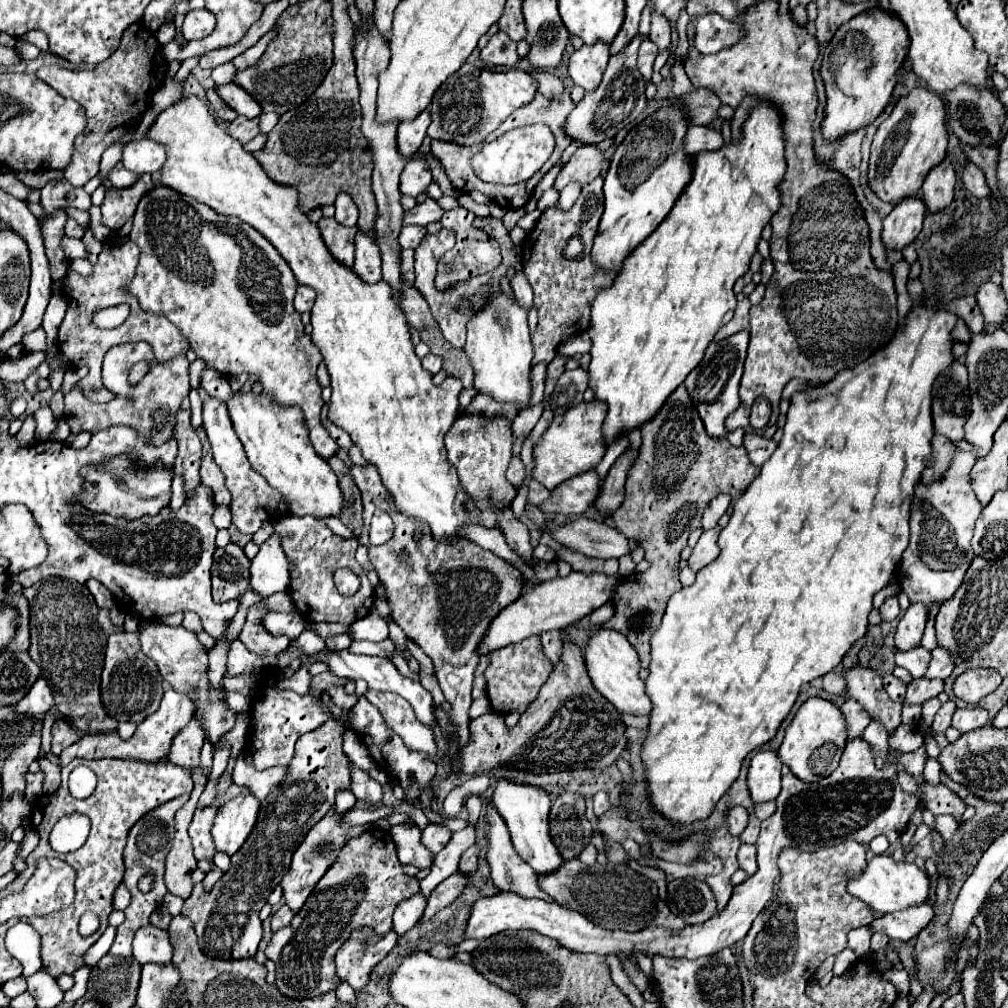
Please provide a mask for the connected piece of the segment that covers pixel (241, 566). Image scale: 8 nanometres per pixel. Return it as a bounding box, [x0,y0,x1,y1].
[212,544,250,602]

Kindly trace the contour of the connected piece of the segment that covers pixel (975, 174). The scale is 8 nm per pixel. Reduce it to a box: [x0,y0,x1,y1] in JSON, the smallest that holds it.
[962,164,992,198]

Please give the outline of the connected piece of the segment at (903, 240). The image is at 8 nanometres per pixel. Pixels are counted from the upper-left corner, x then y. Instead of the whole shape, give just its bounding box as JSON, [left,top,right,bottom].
[882,196,926,250]

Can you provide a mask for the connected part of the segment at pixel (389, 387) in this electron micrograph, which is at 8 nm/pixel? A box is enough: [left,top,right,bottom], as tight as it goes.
[148,96,476,542]

